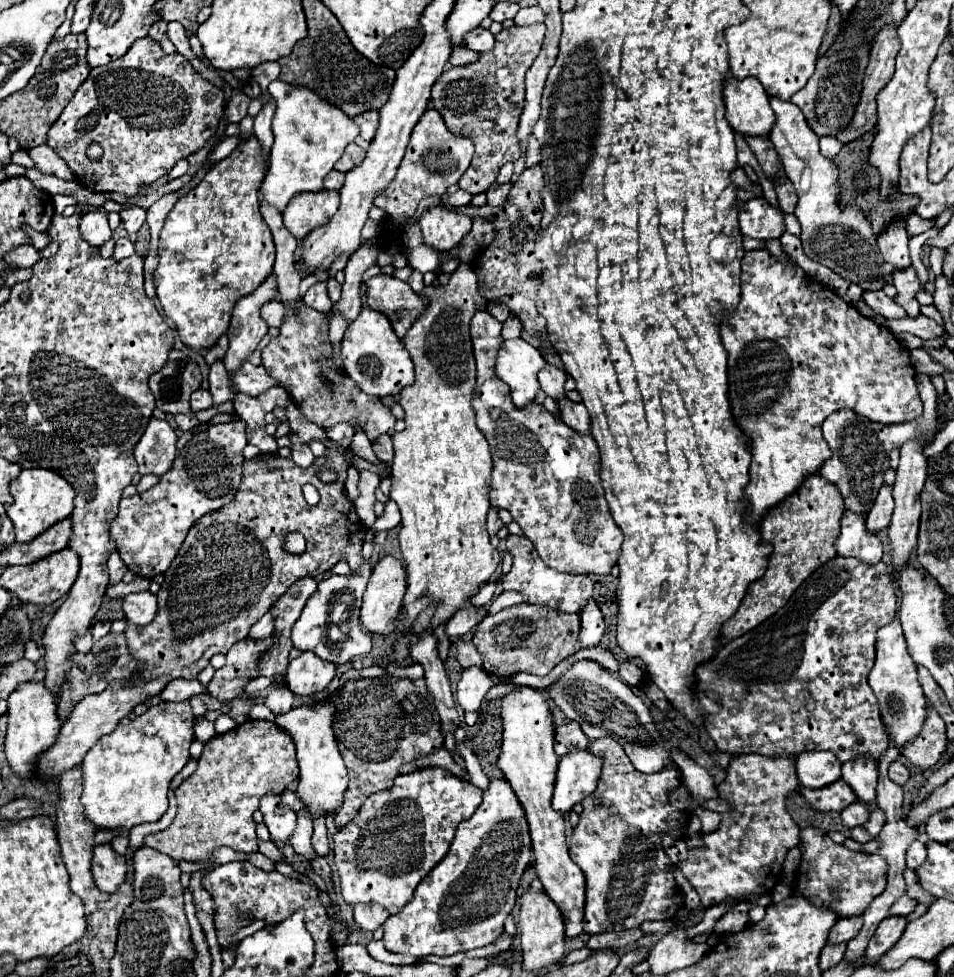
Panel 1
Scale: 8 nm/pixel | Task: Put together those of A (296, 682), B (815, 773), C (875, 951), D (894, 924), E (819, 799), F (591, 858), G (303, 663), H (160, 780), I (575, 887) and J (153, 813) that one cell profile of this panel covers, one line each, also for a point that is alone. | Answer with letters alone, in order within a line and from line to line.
A G
B
C D
E
F
H J
I

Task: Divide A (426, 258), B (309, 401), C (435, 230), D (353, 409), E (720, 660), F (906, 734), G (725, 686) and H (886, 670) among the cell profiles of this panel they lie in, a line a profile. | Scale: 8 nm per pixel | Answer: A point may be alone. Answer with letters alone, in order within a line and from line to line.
A
B D
C
E G
F H

